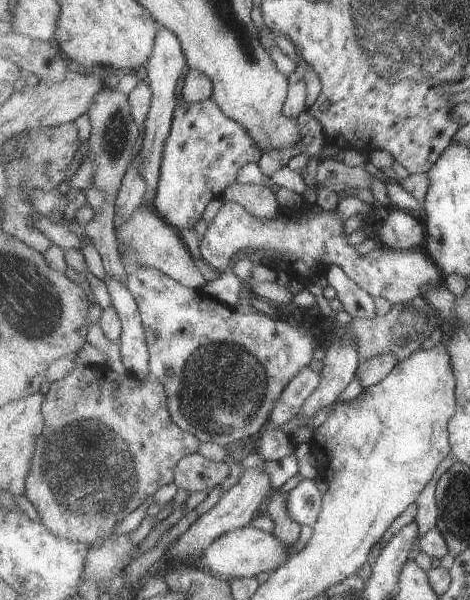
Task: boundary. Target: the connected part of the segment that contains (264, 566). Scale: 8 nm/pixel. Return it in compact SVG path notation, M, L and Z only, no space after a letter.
M246 526L226 533L224 537L216 539L204 553L202 553L201 563L204 568L213 572L217 577L229 580L236 577L254 577L262 572L272 573L280 569L292 553L288 549L292 545L284 545L274 532L259 530L258 528Z

